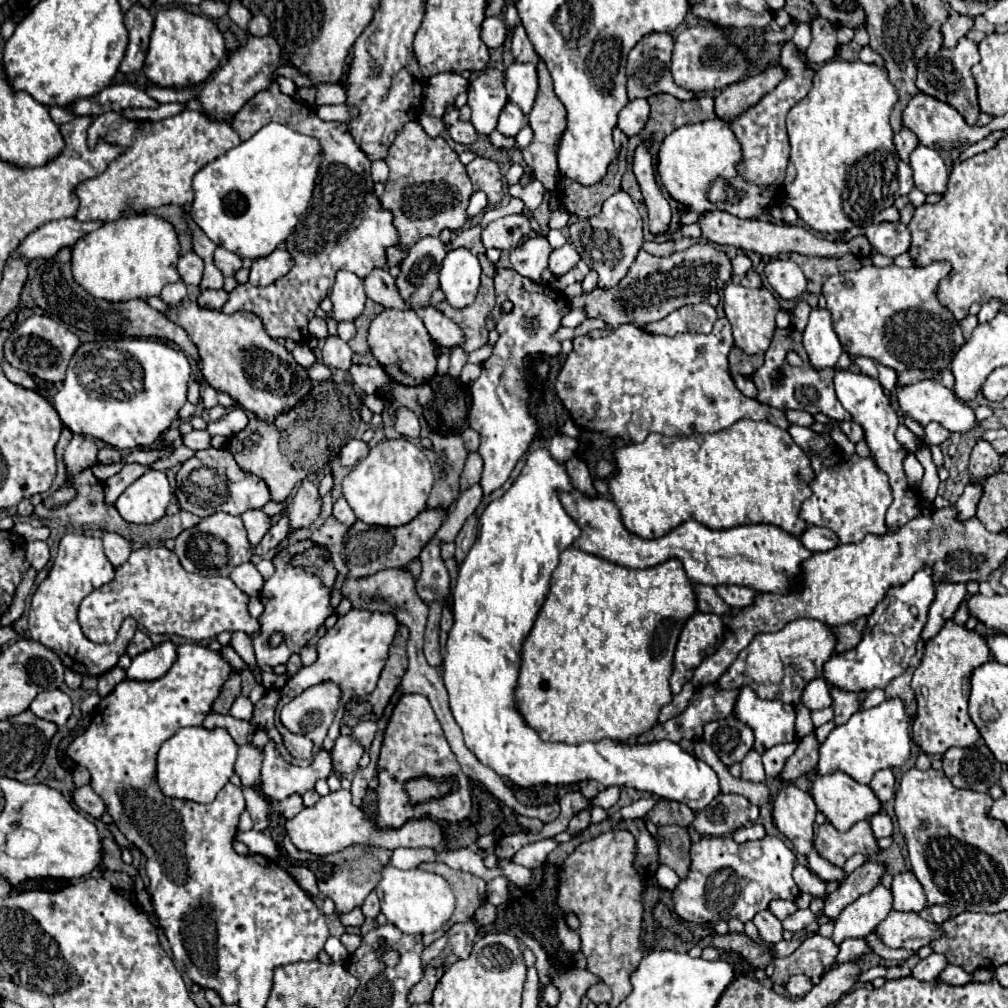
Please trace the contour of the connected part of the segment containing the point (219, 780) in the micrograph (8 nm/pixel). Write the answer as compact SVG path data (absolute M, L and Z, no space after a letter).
M180 728L158 752L158 784L170 798L192 800L208 804L234 776L234 764L238 758L238 744L224 728Z

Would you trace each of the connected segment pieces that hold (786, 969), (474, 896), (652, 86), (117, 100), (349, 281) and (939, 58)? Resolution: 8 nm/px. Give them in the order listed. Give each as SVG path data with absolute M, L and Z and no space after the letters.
M816 934L816 936L808 938L808 940L804 940L804 942L800 944L800 948L798 948L796 952L792 952L790 956L776 958L776 960L774 960L776 970L774 970L774 974L772 974L772 980L774 980L774 982L780 982L780 984L786 984L786 980L788 980L792 974L803 974L810 978L813 976L822 976L828 968L834 966L836 956L838 956L838 950L840 950L840 946L838 946L832 938L824 938L824 936Z
M424 862L424 864L420 864L420 868L440 874L450 884L450 888L456 896L456 910L454 910L452 918L438 932L424 934L424 946L430 946L438 936L442 936L442 932L446 932L446 928L450 928L450 924L466 922L474 916L474 910L486 902L486 882L474 874L454 870L442 862Z
M650 32L646 34L628 54L628 98L648 98L654 94L672 94L678 100L690 100L694 94L686 92L684 88L678 88L670 74L670 54L672 54L674 40L666 32Z
M112 84L98 92L92 98L82 98L72 104L68 110L74 116L80 114L104 114L104 112L122 112L126 108L156 108L158 102L152 100L146 92L128 86L128 84Z
M340 270L336 274L334 288L330 292L330 300L334 304L334 318L340 320L354 320L362 314L366 292L364 280L348 270Z
M962 38L954 50L938 50L936 54L928 54L920 60L916 88L926 96L932 96L940 102L950 104L964 116L964 120L970 126L974 126L976 118L980 114L980 108L978 108L978 98L976 98L976 84L970 74L970 68L978 62L980 62L978 46L974 42L970 42L968 38Z

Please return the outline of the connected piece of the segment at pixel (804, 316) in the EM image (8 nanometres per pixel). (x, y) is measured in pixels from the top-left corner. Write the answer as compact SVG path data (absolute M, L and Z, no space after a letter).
M800 300L792 310L790 310L790 320L792 320L792 326L798 328L798 330L804 330L806 324L808 324L808 316L810 316L810 304Z

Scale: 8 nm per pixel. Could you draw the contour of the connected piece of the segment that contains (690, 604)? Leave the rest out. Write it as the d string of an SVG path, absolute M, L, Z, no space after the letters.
M566 548L560 554L560 562L552 574L550 580L550 594L544 602L544 606L538 612L538 618L534 622L534 628L530 632L530 636L526 638L524 650L522 650L522 670L520 670L520 684L516 688L516 702L518 702L518 710L522 712L522 716L526 718L526 722L540 734L542 740L548 742L566 742L566 744L580 744L586 740L602 740L602 738L612 738L612 740L634 740L636 736L640 736L642 732L648 732L656 720L658 720L658 712L662 706L670 704L672 690L670 690L670 676L674 670L674 650L680 638L680 632L684 628L684 624L688 622L690 616L694 616L698 610L696 606L696 592L692 586L692 580L686 576L684 566L680 560L670 558L658 566L652 568L644 568L644 570L634 570L634 568L626 568L626 566L618 566L612 564L604 558L592 556L588 552L582 552L580 548Z

